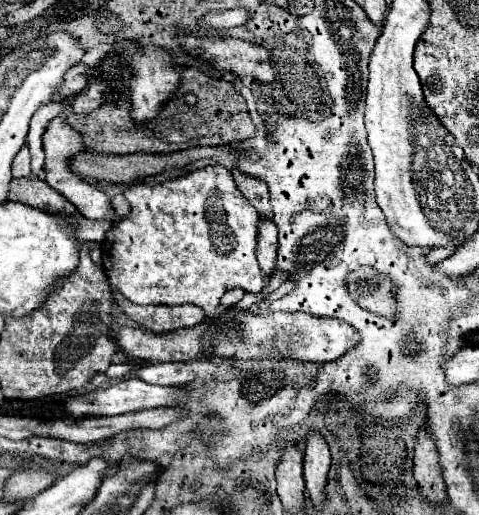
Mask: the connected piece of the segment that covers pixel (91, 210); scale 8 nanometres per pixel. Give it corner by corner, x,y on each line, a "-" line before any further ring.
65,114
57,116
45,130
43,134
43,148
45,148
45,182
55,188
57,192
61,192
85,218
89,220
115,220
115,212
113,212
113,206
111,206
111,200
99,192
95,186
83,182
77,174
73,174
69,168
67,168
67,158
71,154
79,154
83,152
83,146
79,146
79,134
75,134
75,130
71,130
67,126
67,122
63,122

